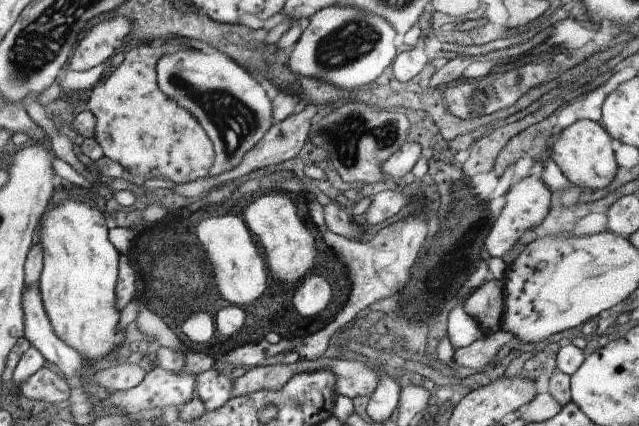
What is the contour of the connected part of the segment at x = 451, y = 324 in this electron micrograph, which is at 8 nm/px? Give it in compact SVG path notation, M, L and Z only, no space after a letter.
M464 301L450 312L447 328L447 335L455 349L468 347L485 336L482 326L465 312Z

